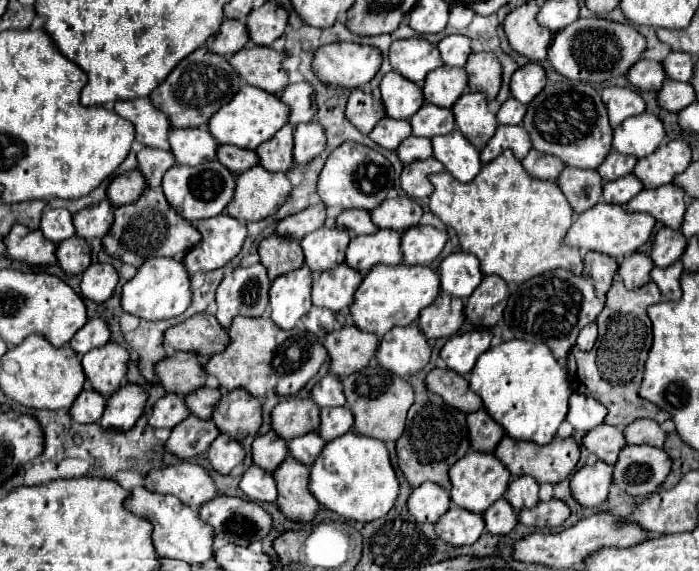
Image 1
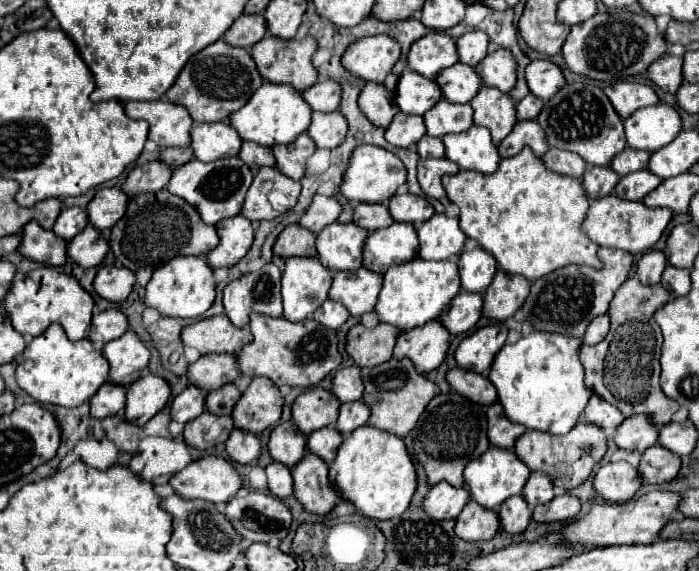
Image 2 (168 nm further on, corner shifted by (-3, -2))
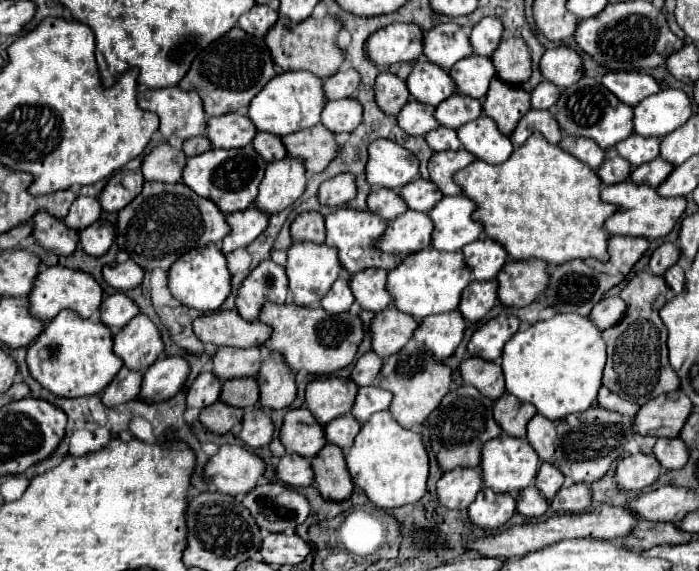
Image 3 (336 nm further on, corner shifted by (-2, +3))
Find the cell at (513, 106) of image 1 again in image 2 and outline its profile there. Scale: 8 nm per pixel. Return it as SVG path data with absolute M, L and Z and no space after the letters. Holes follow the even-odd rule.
M528 94L524 100L518 102L518 120L536 120L540 110L544 106L544 100L540 100L534 94Z

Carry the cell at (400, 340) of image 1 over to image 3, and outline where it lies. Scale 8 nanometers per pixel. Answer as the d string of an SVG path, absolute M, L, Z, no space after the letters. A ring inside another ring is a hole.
M459 311L453 313L439 313L433 317L425 317L413 333L413 341L417 347L423 347L437 355L437 361L447 359L453 355L457 345L463 339L465 321Z

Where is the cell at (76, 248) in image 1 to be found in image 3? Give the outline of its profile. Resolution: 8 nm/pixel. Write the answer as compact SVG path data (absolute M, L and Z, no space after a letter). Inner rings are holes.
M95 221L79 231L79 245L91 257L101 257L113 243L113 225L107 221Z

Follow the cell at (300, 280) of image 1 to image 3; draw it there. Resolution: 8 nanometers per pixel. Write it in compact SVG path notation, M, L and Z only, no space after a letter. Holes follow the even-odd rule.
M307 241L293 243L287 251L287 277L289 277L289 291L293 295L293 303L299 307L317 307L319 301L327 295L333 281L341 273L341 265L337 261L337 251L327 245L313 245Z

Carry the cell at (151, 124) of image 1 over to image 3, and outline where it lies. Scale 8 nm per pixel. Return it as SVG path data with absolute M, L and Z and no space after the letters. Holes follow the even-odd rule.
M167 87L167 89L147 89L137 95L137 105L145 111L153 111L159 115L159 131L163 139L169 139L171 135L177 135L179 139L189 139L205 133L205 111L201 111L201 99L193 91L183 91L179 87Z

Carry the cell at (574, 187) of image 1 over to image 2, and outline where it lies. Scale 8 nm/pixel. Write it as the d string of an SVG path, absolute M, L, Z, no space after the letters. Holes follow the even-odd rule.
M590 166L582 178L584 178L584 188L590 200L612 194L616 184L620 182L620 176L614 174L610 166Z

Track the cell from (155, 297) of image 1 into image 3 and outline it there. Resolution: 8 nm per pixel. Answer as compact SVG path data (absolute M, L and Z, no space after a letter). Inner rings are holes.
M207 245L201 249L197 247L191 249L189 253L183 253L167 273L169 273L167 285L173 299L197 311L215 311L225 301L231 289L231 275L227 271L227 261L217 245Z

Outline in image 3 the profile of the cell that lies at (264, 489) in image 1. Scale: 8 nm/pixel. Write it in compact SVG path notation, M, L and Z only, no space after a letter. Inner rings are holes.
M283 455L279 459L279 465L275 467L277 481L285 483L287 487L307 487L313 483L313 471L311 463L305 457L299 455Z

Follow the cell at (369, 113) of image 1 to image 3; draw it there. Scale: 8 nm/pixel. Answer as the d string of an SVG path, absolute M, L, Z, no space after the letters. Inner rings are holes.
M383 71L375 79L375 103L387 115L397 115L401 107L407 103L409 91L405 89L405 81L397 75Z

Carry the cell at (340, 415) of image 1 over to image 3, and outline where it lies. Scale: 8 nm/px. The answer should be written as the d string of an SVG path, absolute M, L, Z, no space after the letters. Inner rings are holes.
M373 385L373 387L359 387L357 391L357 397L355 397L355 403L353 403L353 417L363 425L373 413L379 413L379 411L385 411L391 403L391 393Z

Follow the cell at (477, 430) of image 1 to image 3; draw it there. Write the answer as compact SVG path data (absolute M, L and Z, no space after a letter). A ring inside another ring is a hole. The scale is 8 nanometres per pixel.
M505 393L495 401L493 415L497 425L511 437L525 437L525 427L537 411L533 405L517 401L517 397Z

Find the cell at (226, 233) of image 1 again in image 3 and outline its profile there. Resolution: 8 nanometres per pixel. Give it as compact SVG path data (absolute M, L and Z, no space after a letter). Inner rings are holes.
M249 207L245 211L233 211L225 215L227 225L231 227L229 235L223 239L223 255L247 247L251 241L255 241L255 237L259 237L263 233L263 229L267 227L267 215L263 215L259 209Z

